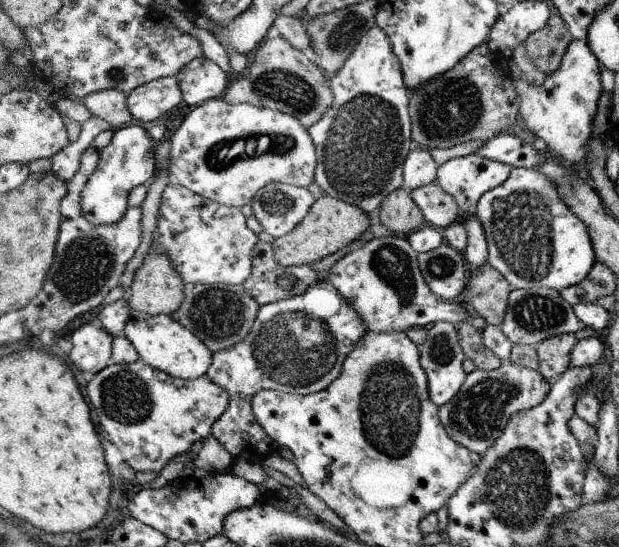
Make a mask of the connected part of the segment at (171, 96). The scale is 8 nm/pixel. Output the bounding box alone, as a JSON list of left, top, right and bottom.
[129,76,184,122]

